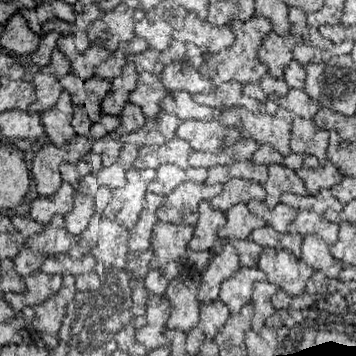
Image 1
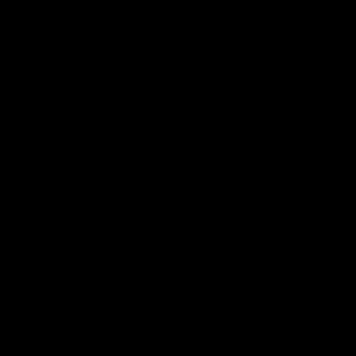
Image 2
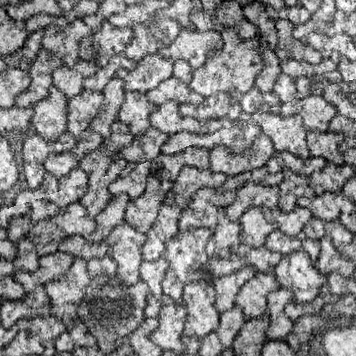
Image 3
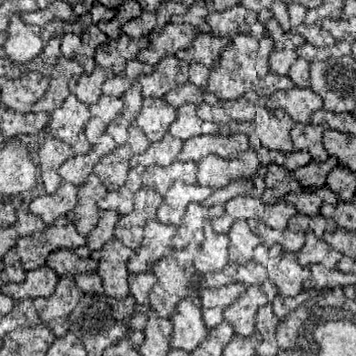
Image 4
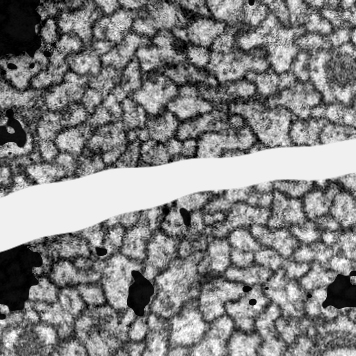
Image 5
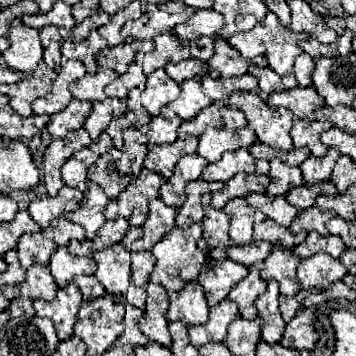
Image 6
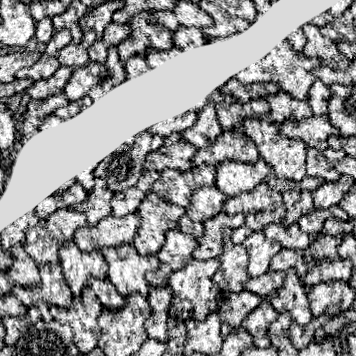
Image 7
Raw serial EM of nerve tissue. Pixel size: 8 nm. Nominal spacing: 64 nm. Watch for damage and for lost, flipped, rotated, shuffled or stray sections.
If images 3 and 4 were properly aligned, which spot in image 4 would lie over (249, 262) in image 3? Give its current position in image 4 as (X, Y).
(236, 277)

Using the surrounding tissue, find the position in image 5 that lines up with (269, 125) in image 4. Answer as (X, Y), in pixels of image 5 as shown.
(268, 124)

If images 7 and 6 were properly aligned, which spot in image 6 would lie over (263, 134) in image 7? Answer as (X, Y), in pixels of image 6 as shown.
(249, 104)

